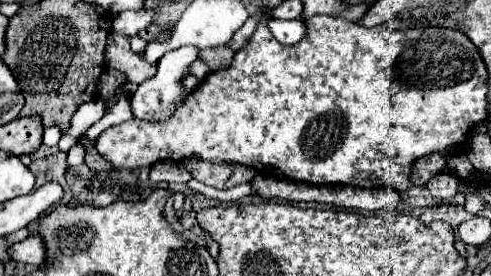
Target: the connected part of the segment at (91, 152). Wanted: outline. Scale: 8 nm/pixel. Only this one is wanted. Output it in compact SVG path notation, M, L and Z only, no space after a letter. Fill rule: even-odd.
M82 135L82 137L78 137L78 143L82 143L84 149L86 149L86 165L88 165L88 169L92 169L92 171L110 171L112 169L112 163L108 163L104 157L98 155L96 141L88 141L86 135Z

